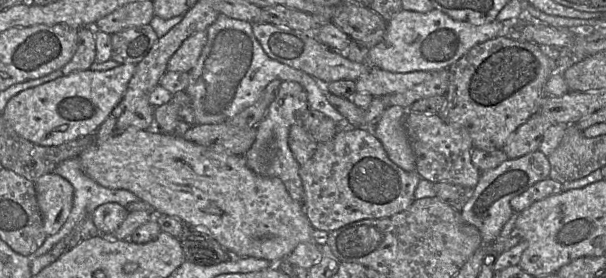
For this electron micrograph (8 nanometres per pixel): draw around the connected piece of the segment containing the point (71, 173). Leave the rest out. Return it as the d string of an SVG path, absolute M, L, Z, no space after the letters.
M79 158L62 161L54 173L67 179L74 188L73 207L60 231L48 235L44 243L35 251L33 257L42 256L59 243L86 217L91 217L94 210L105 203L118 203L124 207L140 200L134 193L124 189L110 189L91 179L82 169Z

